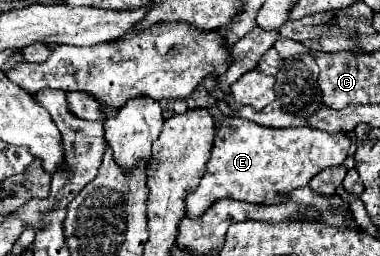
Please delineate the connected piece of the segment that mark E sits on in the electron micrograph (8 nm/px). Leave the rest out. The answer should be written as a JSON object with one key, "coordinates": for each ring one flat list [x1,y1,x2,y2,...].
{"coordinates":[[227,117,217,129,211,159,201,183,185,195,185,215,201,217,219,199,237,199,247,203,277,205,297,187,305,187,317,173,343,165,349,151,345,133,325,133,319,129,271,129,241,117]]}

